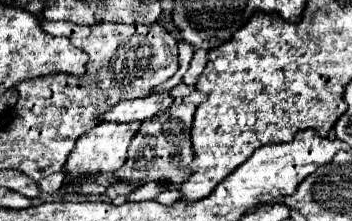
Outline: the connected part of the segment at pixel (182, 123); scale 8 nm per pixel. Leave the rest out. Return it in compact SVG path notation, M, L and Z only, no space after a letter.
M173 104L169 110L163 110L157 114L157 118L145 120L141 124L141 130L137 132L137 138L129 146L129 158L123 168L119 168L113 174L87 174L87 176L69 176L65 174L63 186L71 188L71 192L79 194L105 194L107 188L115 182L125 182L131 186L143 186L147 182L167 182L173 186L181 186L191 174L191 162L193 162L193 144L191 144L191 126L193 126L193 114L197 106L193 104Z

